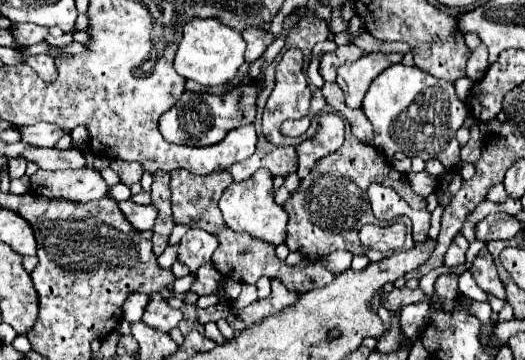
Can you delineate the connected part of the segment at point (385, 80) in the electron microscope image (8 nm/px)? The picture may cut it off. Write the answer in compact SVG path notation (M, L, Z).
M392 65L370 83L362 111L372 123L374 147L386 157L402 151L408 157L422 157L424 161L440 159L446 169L460 161L456 131L466 121L468 109L458 99L452 83L436 79L418 67Z

